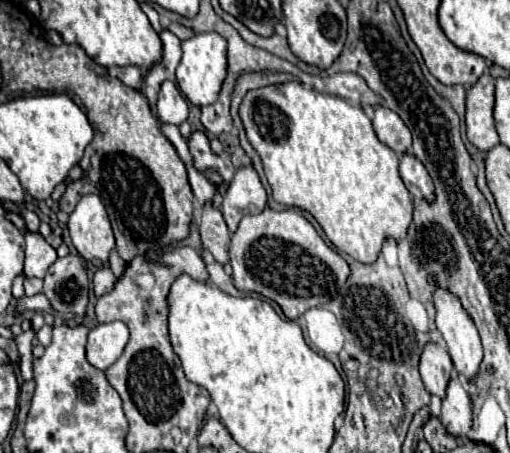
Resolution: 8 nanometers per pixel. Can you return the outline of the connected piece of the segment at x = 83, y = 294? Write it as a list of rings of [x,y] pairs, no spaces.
[[[79,256],[59,258],[45,276],[43,294],[53,310],[85,316],[89,304],[89,278]]]

